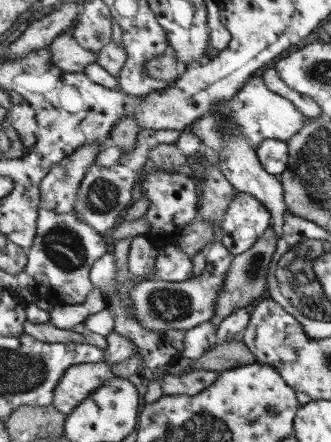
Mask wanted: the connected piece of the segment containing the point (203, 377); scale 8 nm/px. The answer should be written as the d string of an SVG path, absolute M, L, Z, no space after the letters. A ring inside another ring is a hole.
M193 369L191 373L182 372L179 375L167 373L163 379L159 379L159 383L163 395L197 395L211 387L217 381L217 375L216 371Z

